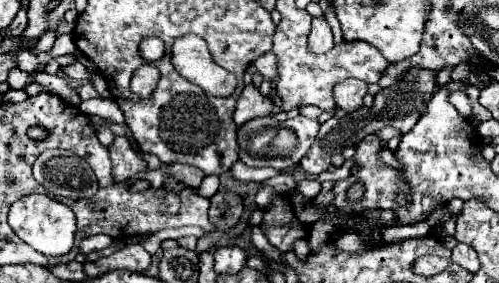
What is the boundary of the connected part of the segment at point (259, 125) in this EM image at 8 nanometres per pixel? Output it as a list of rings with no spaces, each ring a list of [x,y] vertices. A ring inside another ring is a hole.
[[[294,116],[294,118],[288,118],[286,122],[274,122],[272,118],[250,120],[238,130],[240,160],[248,166],[272,166],[278,170],[294,166],[310,150],[312,142],[318,136],[318,128],[320,128],[318,120],[310,120],[304,116]]]

